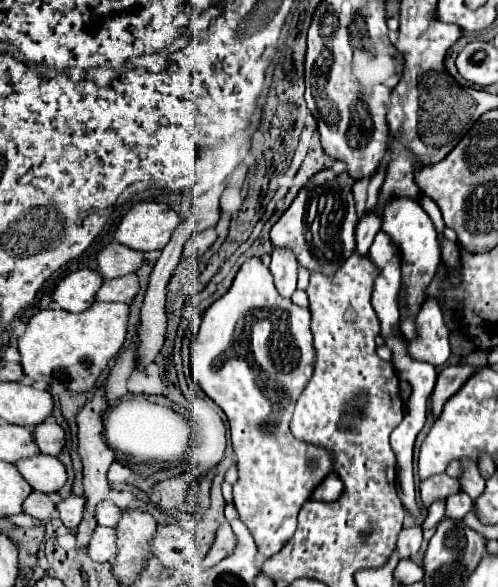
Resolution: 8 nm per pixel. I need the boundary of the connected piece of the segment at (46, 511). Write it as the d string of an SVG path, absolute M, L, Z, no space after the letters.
M32 491L30 497L24 501L22 505L24 513L32 515L34 519L40 519L40 521L48 521L52 519L54 511L56 511L56 505L48 499L46 493L40 493L40 491Z

